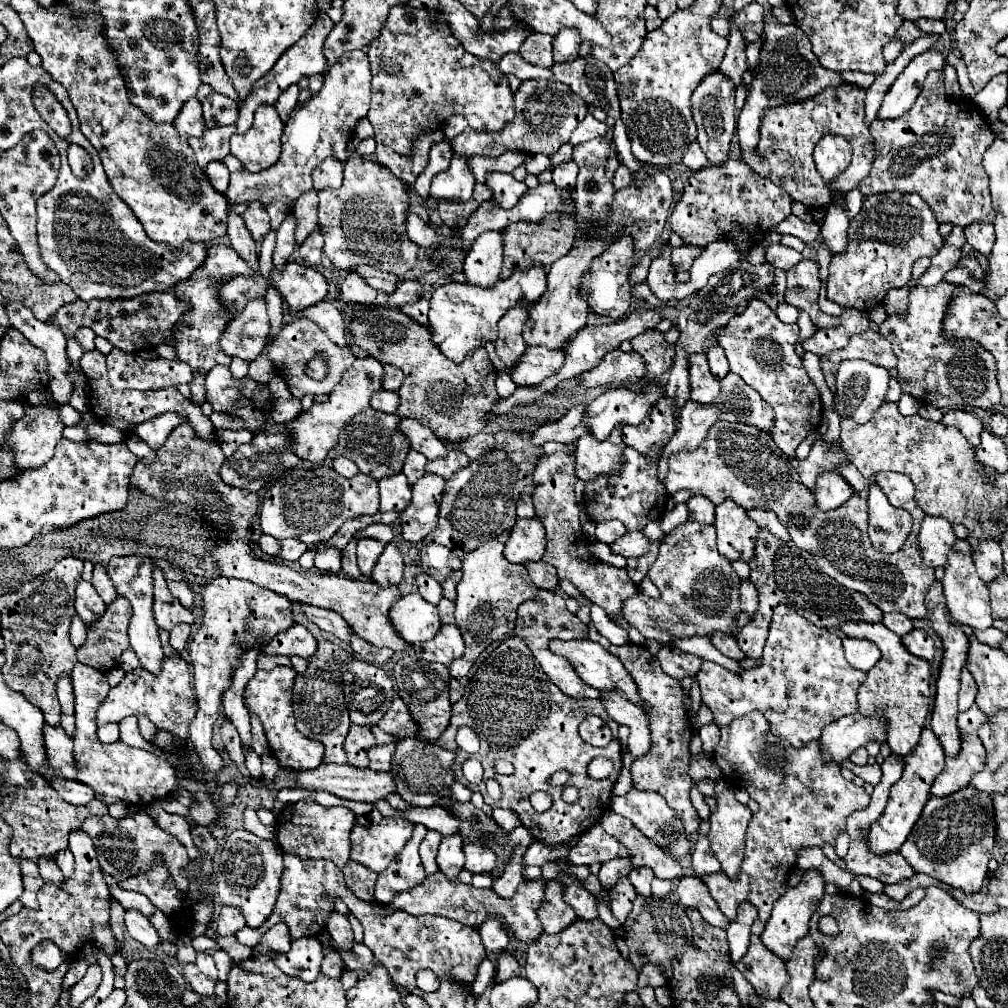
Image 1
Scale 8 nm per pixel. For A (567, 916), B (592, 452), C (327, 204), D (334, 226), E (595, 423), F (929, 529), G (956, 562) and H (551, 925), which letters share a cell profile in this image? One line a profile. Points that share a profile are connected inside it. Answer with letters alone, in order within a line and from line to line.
A H
B
C D
E
F
G

